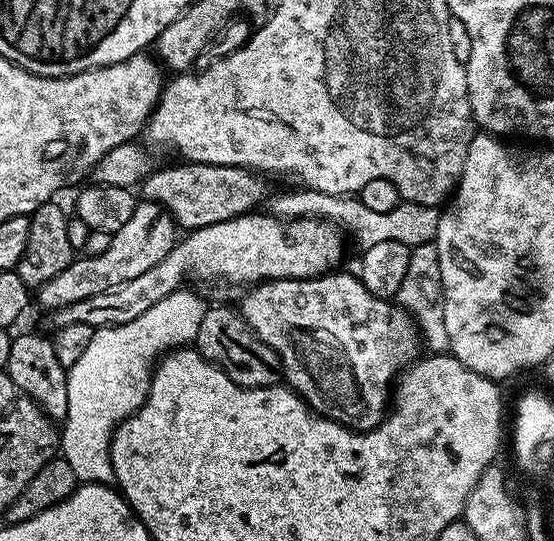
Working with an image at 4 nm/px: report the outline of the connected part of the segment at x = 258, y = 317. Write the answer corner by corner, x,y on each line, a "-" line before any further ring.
328,272
317,278
277,278
252,285
237,309
247,321
247,327
277,352
286,385
314,413
351,430
372,430
383,423
388,413
393,383
420,357
420,331
414,318
400,305
373,296
354,273
339,273

